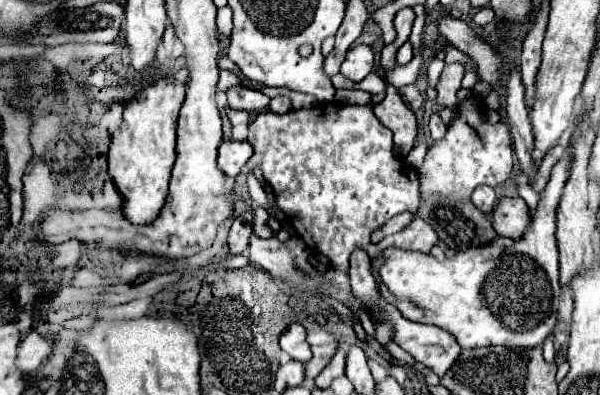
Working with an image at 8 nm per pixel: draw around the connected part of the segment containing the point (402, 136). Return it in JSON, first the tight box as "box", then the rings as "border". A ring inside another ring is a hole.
{"box":[373,85,417,159],"border":[[[393,85],[387,87],[387,97],[373,105],[373,111],[377,119],[393,131],[393,141],[395,141],[395,155],[399,159],[405,159],[407,153],[415,145],[417,137],[417,119],[413,111],[403,103],[401,95]]]}

